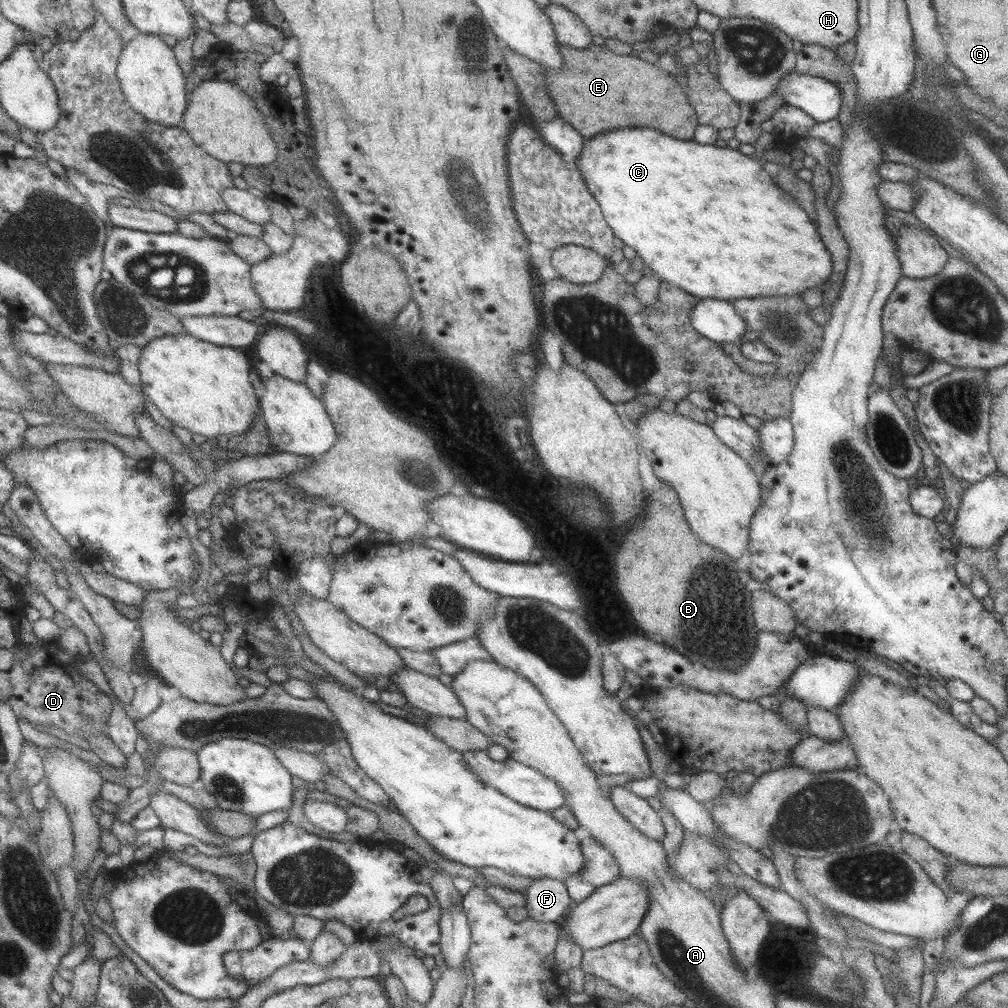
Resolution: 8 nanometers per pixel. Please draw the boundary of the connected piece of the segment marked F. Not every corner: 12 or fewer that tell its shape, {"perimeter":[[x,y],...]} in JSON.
{"perimeter":[[537,877],[523,893],[526,916],[557,922],[571,903],[559,879]]}

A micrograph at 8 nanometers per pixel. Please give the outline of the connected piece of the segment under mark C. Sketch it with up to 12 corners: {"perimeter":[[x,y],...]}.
{"perimeter":[[653,128],[573,161],[615,238],[698,299],[833,262],[737,149]]}

